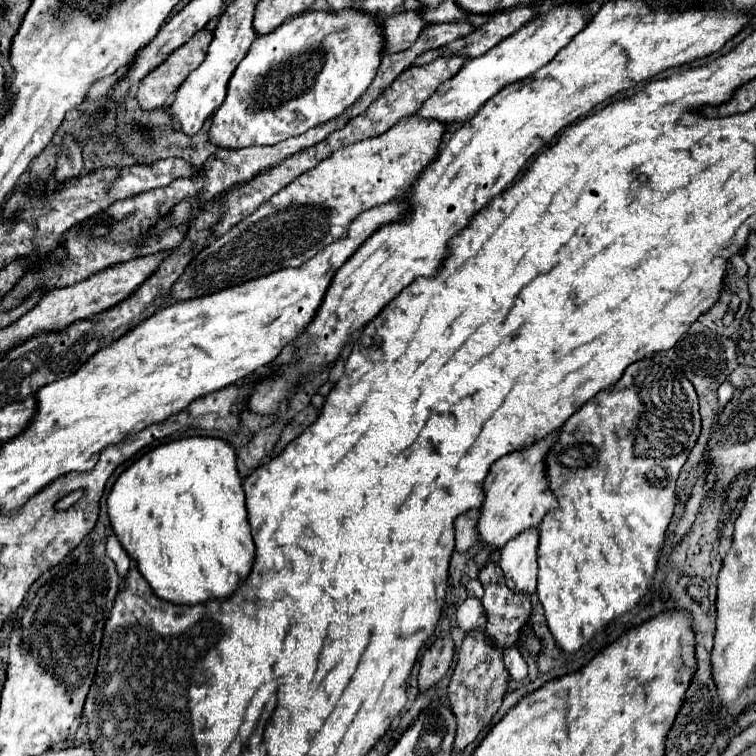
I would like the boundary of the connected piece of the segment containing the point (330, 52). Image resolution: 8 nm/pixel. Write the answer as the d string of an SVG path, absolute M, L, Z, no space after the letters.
M343 10L343 14L307 12L291 18L279 30L253 40L251 50L231 76L227 100L213 116L211 142L221 148L273 146L343 114L373 82L381 56L383 42L377 18L367 18L367 14L359 14L357 10Z

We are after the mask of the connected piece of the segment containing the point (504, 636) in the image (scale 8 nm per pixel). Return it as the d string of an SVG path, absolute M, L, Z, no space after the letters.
M487 562L479 570L479 580L485 588L485 596L481 598L481 602L487 614L487 624L485 630L467 632L459 648L459 660L447 688L451 708L457 716L457 750L463 750L467 744L471 744L499 710L509 682L509 672L503 664L503 652L517 642L521 626L531 616L531 596L519 590L511 590L505 584L503 570L495 562Z

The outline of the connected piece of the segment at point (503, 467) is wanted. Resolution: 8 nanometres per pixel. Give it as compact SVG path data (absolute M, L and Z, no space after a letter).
M559 430L543 436L541 440L535 440L527 448L505 454L503 458L499 458L499 462L491 466L489 476L485 478L487 498L481 506L481 516L479 516L479 540L483 544L495 550L503 548L513 536L521 534L531 526L537 526L543 520L543 516L557 506L557 498L549 488L547 464L545 464L547 450L551 450L557 438L559 438Z

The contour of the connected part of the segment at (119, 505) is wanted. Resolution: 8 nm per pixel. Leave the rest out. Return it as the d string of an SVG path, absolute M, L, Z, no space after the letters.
M191 436L191 438L181 438L181 440L171 440L167 444L161 444L149 452L145 452L137 462L133 462L127 470L123 470L119 474L119 478L115 480L109 498L107 498L107 506L109 506L109 520L111 520L111 528L115 530L117 538L123 542L123 548L129 550L129 554L135 558L139 572L143 574L143 578L151 584L151 588L155 590L155 594L167 602L179 602L179 604L199 604L211 598L225 598L231 596L233 590L237 590L249 570L251 570L251 562L255 556L255 544L251 538L251 530L249 530L249 522L247 522L247 512L245 512L245 492L243 492L243 484L241 484L241 476L237 472L237 456L235 456L235 448L223 440L223 438L213 438L213 436Z

